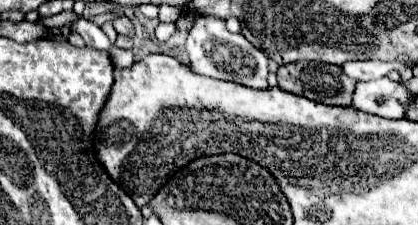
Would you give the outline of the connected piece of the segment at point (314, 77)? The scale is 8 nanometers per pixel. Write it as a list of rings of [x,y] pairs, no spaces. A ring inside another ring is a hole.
[[[315,61],[287,63],[277,71],[279,87],[325,105],[351,105],[355,79],[349,79],[341,67]]]

